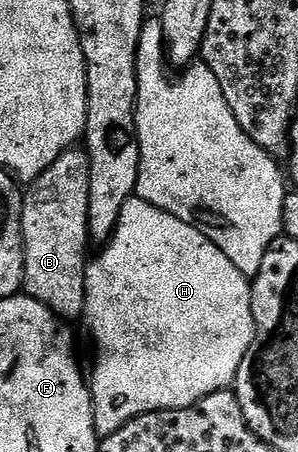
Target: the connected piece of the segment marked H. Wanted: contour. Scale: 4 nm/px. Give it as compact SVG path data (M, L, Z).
M138 196L132 198L126 203L124 215L122 218L122 231L116 232L111 241L99 250L97 257L93 256L89 260L84 270L84 282L86 283L86 303L84 304L83 324L88 324L88 329L92 332L92 341L96 344L96 370L90 373L90 388L92 390L92 405L96 407L96 432L100 435L107 435L118 431L126 423L130 423L130 419L134 419L138 415L146 415L150 411L162 411L163 409L181 409L182 407L190 407L194 403L198 403L206 395L217 393L219 389L231 386L238 375L238 367L242 367L242 359L246 359L246 355L252 346L252 340L256 334L256 324L254 323L254 315L252 314L252 286L249 278L242 275L242 271L238 271L238 267L234 267L234 263L230 263L230 259L226 259L226 255L214 242L206 235L202 235L202 231L198 231L194 225L190 223L182 223L182 219L178 219L174 215L170 215L166 211L162 211L158 207L154 207L150 203L146 203L146 199Z

